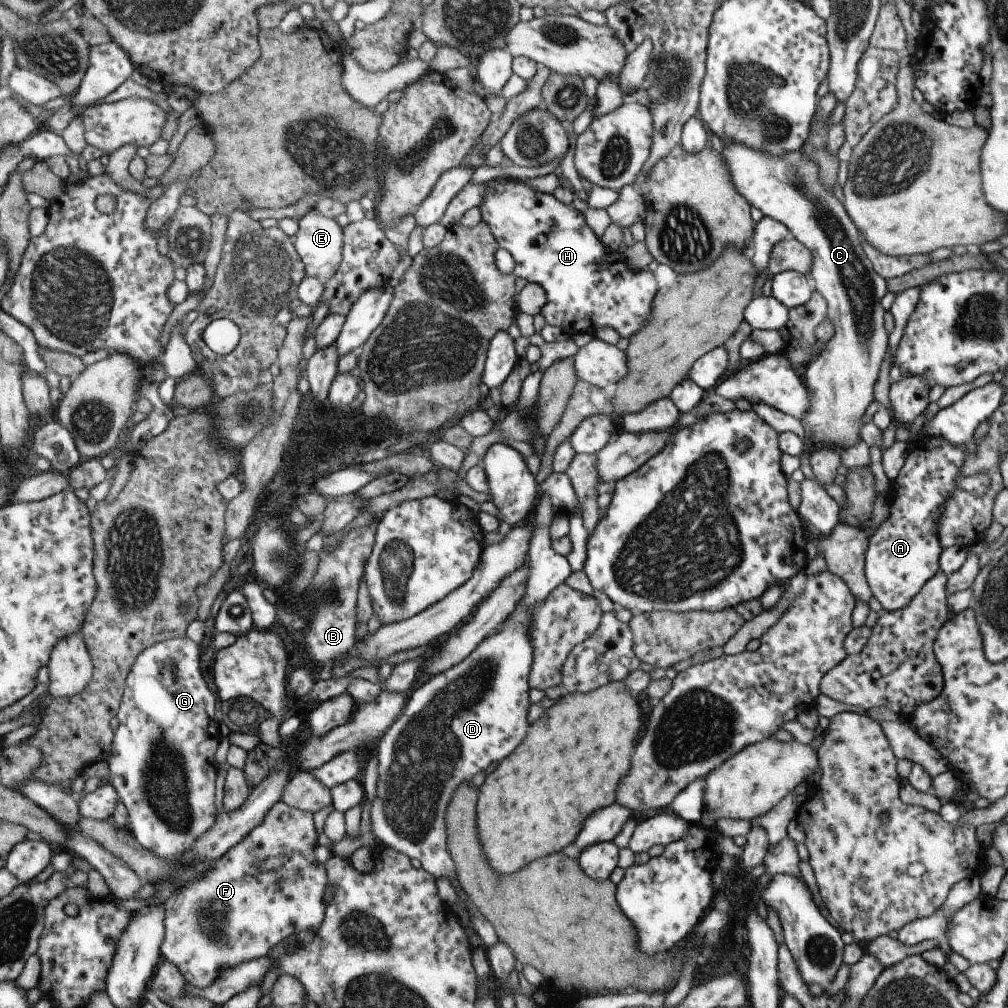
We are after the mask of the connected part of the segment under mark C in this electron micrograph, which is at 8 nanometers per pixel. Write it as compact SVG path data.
M739 143L728 144L723 146L718 146L722 154L722 159L725 161L726 167L729 169L729 174L734 184L734 187L737 189L737 192L750 204L761 211L762 216L768 216L773 220L781 222L783 226L786 226L786 229L789 232L789 236L793 237L796 241L799 241L808 251L812 252L812 264L810 271L811 278L813 278L815 290L825 299L826 302L826 318L829 319L834 324L834 333L833 336L826 342L825 348L805 365L805 371L803 372L801 379L803 380L803 386L806 388L806 395L808 398L808 403L805 409L805 414L800 420L801 425L804 428L804 434L806 435L805 442L808 443L809 448L817 448L825 444L825 446L833 447L837 452L849 448L860 441L859 438L859 428L863 424L861 418L867 410L867 406L871 404L873 399L873 384L877 380L877 372L879 372L879 364L883 362L883 356L885 356L885 350L887 350L887 334L883 329L883 313L885 312L879 303L880 298L888 291L887 282L883 280L883 277L880 277L872 268L869 262L869 259L865 256L863 249L860 245L859 232L857 227L853 224L853 221L847 216L845 209L841 203L841 199L838 194L830 193L826 187L818 181L817 171L818 166L815 166L815 163L810 160L810 157L807 157L803 152L802 148L799 151L793 151L788 153L783 153L778 157L772 157L768 154L762 153L760 150L751 149L745 145L740 145Z

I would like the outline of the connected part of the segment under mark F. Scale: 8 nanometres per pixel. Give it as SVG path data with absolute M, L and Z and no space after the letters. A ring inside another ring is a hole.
M282 800L274 804L257 828L217 859L200 879L183 885L166 902L164 960L175 964L187 983L207 988L225 968L266 957L289 936L307 928L319 928L326 917L324 892L330 880L326 863L317 862L315 856L317 835L312 812L293 808Z

